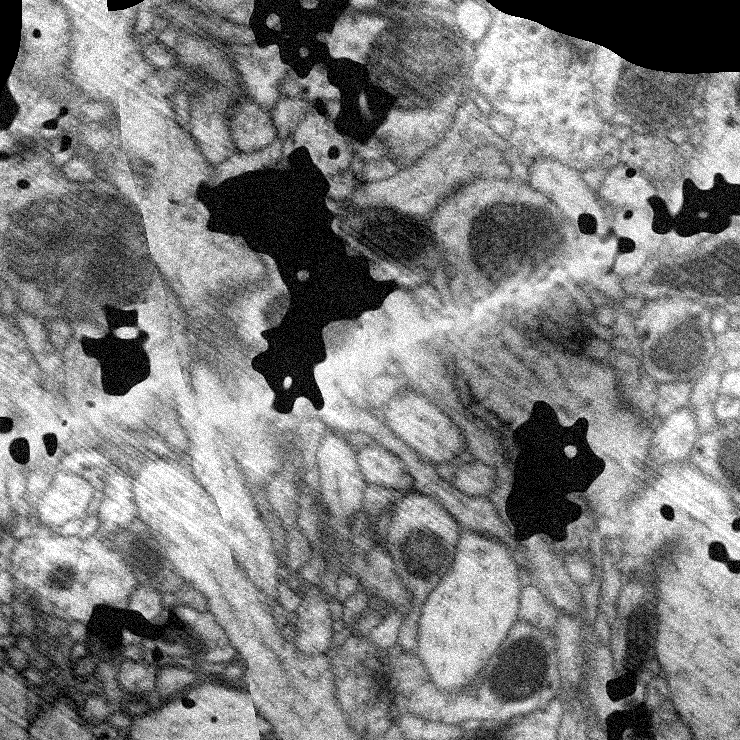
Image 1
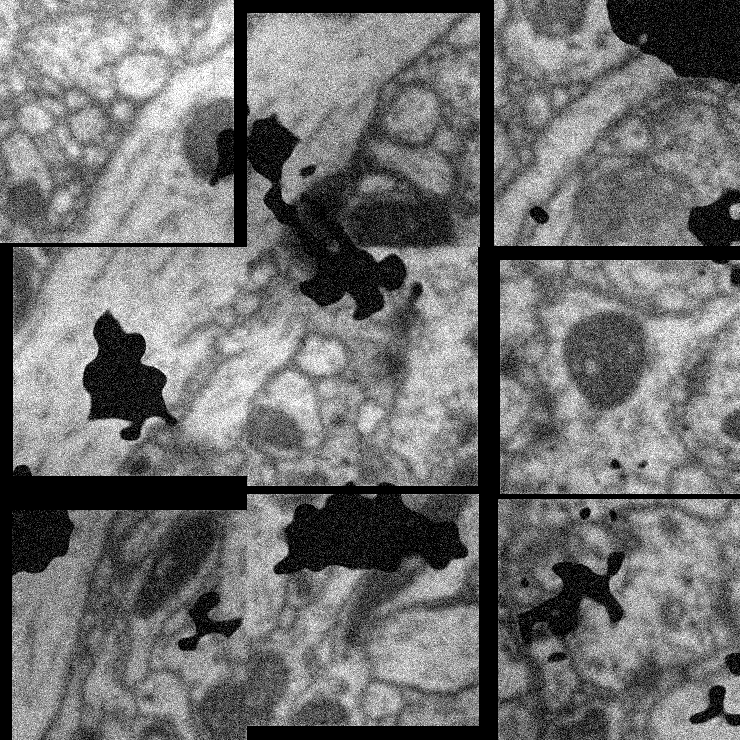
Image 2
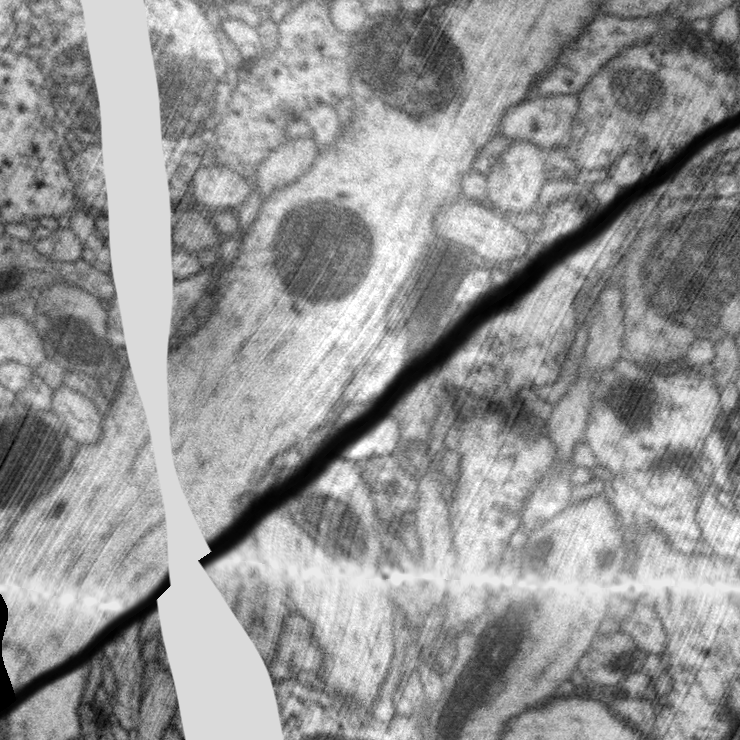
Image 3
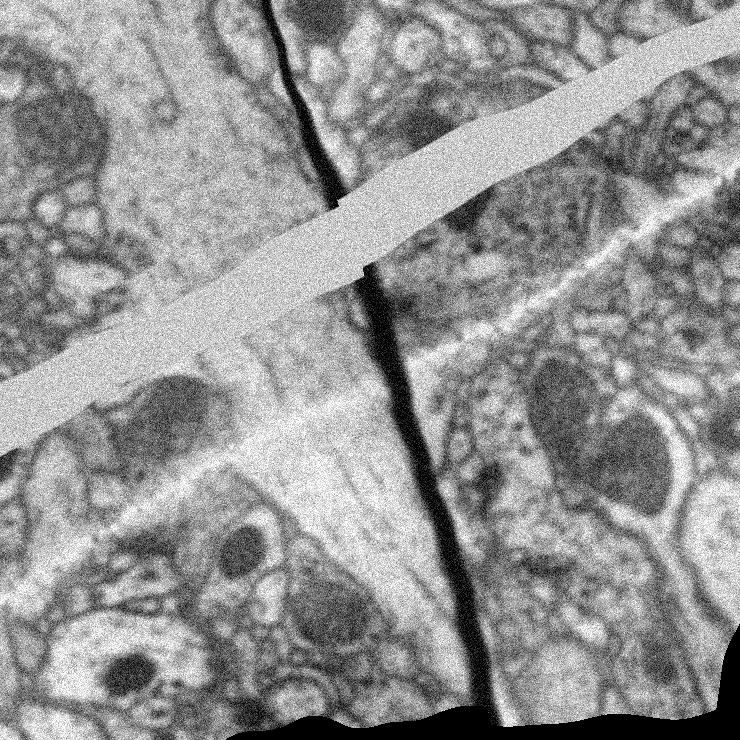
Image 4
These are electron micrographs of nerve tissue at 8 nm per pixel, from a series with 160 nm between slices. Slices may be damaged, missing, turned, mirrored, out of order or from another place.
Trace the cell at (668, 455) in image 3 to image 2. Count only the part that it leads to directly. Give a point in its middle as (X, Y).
(609, 370)

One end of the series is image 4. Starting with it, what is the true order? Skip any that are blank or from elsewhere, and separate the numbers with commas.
4, 1, 3, 2

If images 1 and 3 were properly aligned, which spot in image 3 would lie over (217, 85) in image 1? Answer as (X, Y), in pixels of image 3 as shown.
(623, 89)

